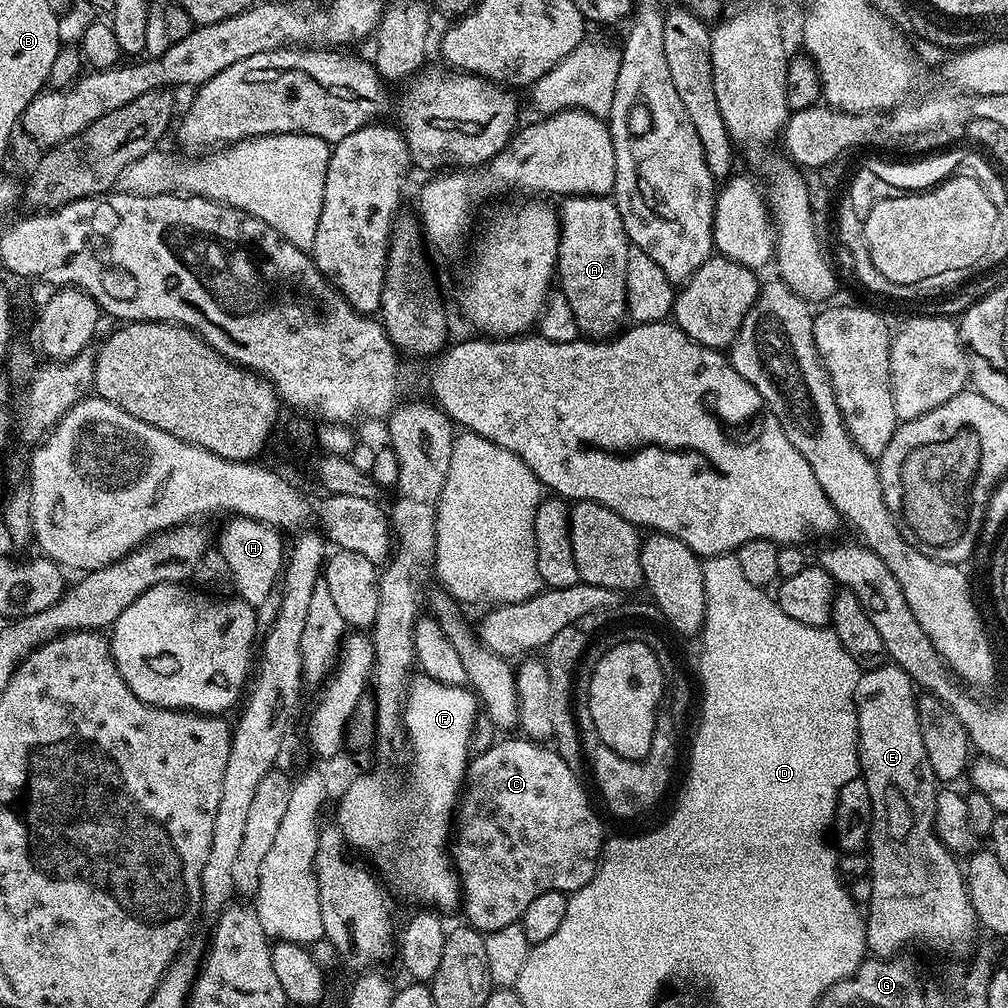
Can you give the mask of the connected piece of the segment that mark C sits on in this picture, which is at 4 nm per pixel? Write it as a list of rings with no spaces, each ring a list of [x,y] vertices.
[[[520,738],[524,740],[500,740],[497,744],[492,744],[481,756],[473,755],[468,765],[466,777],[466,787],[458,800],[458,807],[454,813],[454,835],[450,840],[450,855],[452,863],[457,872],[460,873],[462,881],[462,912],[468,915],[467,923],[481,934],[487,934],[498,930],[507,924],[517,923],[520,915],[530,906],[534,898],[543,892],[563,892],[571,894],[576,892],[590,878],[594,878],[596,866],[600,862],[602,849],[606,843],[604,828],[600,825],[600,820],[596,817],[596,812],[592,809],[592,804],[588,801],[588,796],[584,793],[584,784],[577,772],[570,770],[566,762],[551,747],[537,742],[531,738]]]

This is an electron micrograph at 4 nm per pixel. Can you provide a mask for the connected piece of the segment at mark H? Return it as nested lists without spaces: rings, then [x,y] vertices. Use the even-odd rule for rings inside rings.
[[[237,515],[220,534],[220,543],[218,543],[219,552],[229,564],[231,579],[236,579],[240,586],[239,597],[248,604],[258,606],[263,600],[269,599],[273,595],[272,587],[277,587],[278,581],[282,576],[282,569],[286,563],[286,540],[284,540],[279,531],[273,528],[271,524],[263,524],[261,520],[249,520],[246,516]]]

